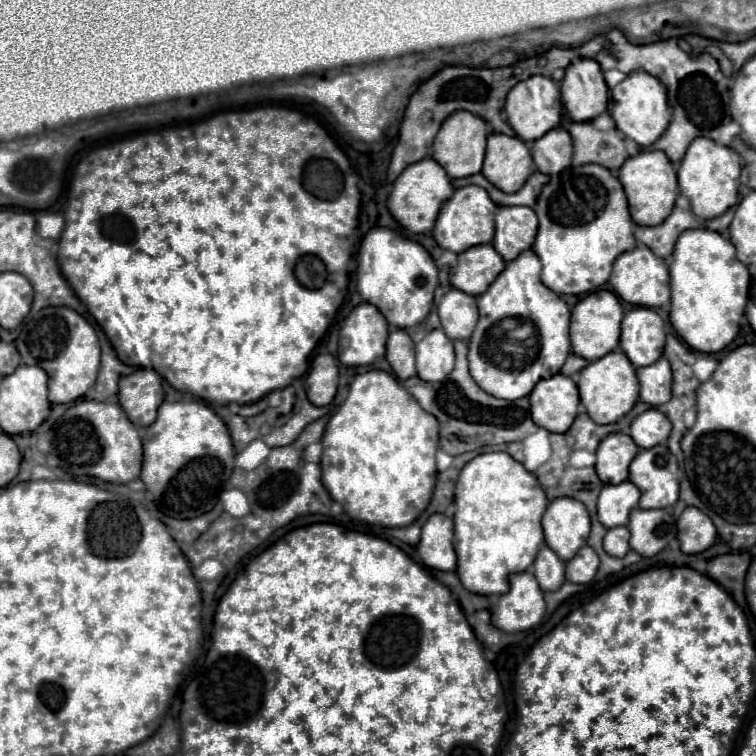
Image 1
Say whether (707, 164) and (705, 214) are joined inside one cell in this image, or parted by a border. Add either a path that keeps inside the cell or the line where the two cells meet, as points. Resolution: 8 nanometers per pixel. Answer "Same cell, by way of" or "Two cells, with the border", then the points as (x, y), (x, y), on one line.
Same cell, by way of (709, 187)

